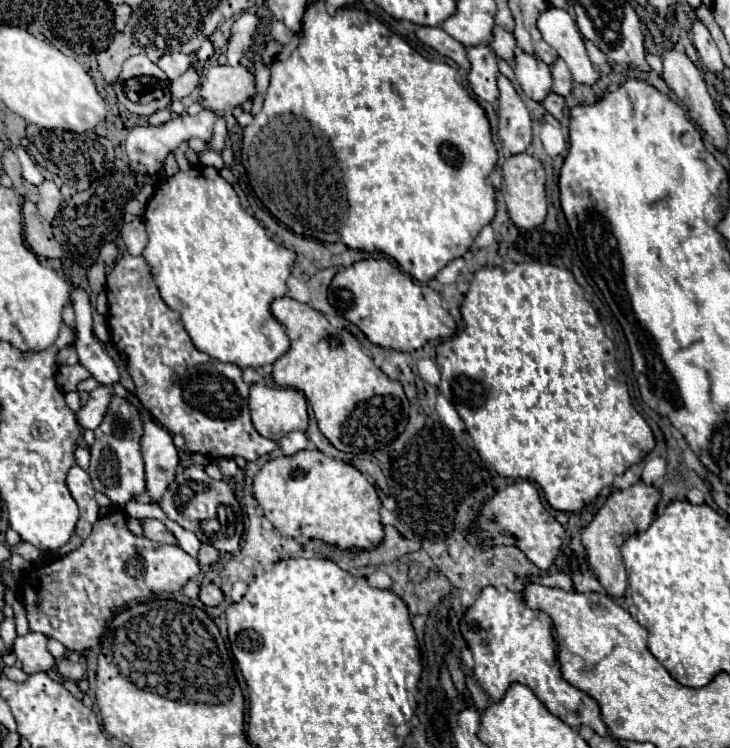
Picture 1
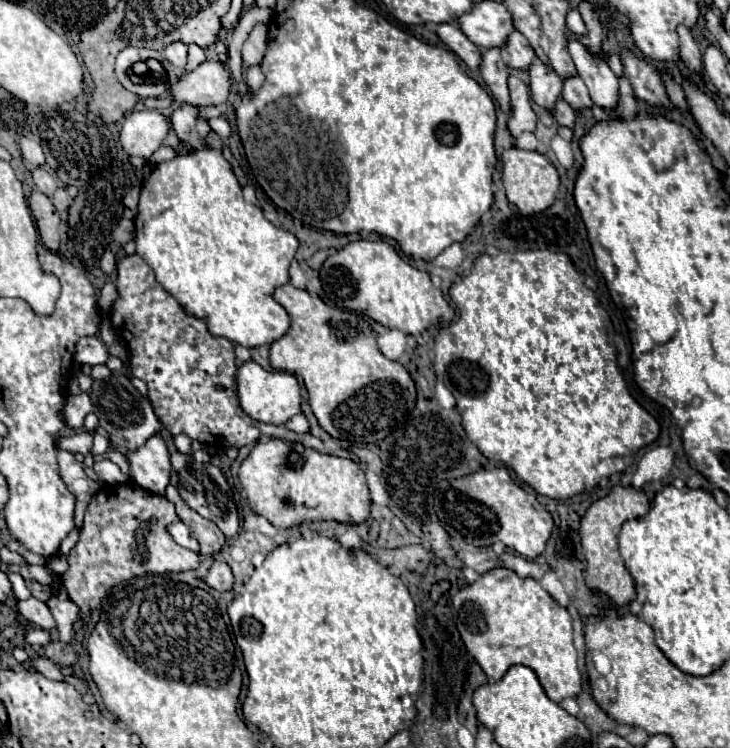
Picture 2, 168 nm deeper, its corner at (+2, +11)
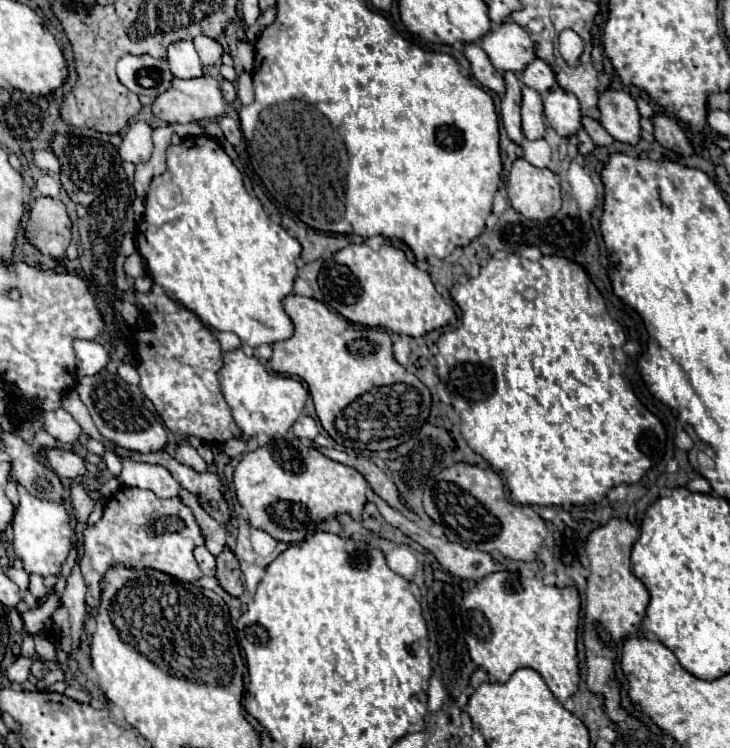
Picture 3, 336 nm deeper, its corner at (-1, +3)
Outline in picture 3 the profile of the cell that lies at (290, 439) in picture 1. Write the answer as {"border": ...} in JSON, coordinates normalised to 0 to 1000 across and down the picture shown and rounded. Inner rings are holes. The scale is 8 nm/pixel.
{"border":[[[411,557],[405,566],[403,566],[403,579],[405,579],[405,584],[411,584],[411,587],[430,587],[433,582],[436,582],[436,568],[433,568],[433,563],[427,560],[427,557]]]}

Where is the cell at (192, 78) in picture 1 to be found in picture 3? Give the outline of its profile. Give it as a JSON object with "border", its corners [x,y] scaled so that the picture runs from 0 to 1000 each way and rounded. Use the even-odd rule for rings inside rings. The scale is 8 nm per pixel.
{"border":[[[271,47],[271,49],[266,49],[266,60],[268,60],[268,68],[271,68],[274,82],[277,82],[279,90],[293,87],[296,82],[301,82],[304,68],[307,68],[304,60],[301,60],[301,55],[293,55],[293,52],[282,49],[282,47]]]}

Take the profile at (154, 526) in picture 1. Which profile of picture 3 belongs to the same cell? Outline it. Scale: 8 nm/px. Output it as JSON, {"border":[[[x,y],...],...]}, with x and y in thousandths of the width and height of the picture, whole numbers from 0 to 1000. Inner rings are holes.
{"border":[[[268,731],[266,745],[268,745],[279,769],[288,769],[288,771],[296,769],[296,745],[282,731]]]}

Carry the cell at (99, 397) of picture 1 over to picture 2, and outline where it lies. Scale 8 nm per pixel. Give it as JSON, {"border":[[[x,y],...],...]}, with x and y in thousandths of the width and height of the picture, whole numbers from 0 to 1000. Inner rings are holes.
{"border":[[[111,525],[111,528],[103,528],[103,531],[92,531],[89,536],[89,563],[95,571],[111,571],[116,557],[127,549],[127,541],[125,541],[125,533],[119,531],[119,525]]]}

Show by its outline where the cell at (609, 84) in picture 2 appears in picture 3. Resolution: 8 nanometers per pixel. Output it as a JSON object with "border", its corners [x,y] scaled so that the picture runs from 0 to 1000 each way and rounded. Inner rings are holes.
{"border":[[[833,119],[822,127],[825,170],[844,186],[860,194],[874,194],[877,189],[877,151],[871,135],[855,124]]]}

